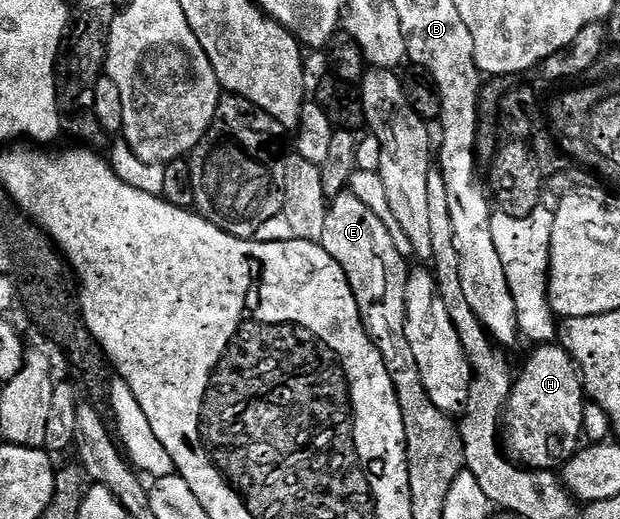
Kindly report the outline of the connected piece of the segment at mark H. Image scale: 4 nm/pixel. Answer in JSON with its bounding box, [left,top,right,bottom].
[503,345,587,471]

